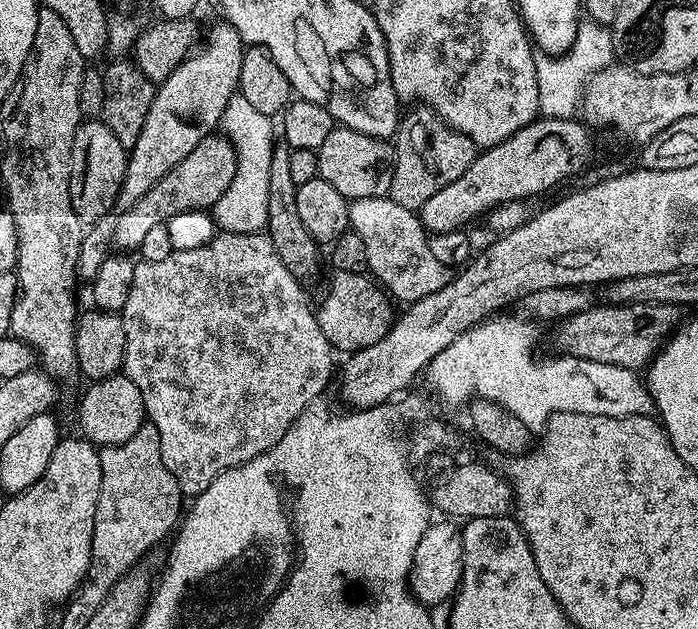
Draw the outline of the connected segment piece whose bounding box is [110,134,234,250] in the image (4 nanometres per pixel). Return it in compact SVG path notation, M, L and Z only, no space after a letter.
M220 134L205 136L174 170L166 173L161 180L154 182L136 202L128 208L120 208L115 213L116 221L111 221L111 243L116 243L120 250L139 249L142 238L152 228L159 228L170 218L183 212L204 210L215 201L216 197L227 188L234 171L234 153Z

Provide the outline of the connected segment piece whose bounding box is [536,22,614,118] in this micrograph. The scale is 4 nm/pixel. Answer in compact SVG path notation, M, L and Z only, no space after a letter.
M584 22L577 27L576 37L566 52L559 54L540 54L536 57L538 74L538 102L544 116L568 118L577 111L582 100L585 80L598 70L609 67L614 60L612 33L603 24Z

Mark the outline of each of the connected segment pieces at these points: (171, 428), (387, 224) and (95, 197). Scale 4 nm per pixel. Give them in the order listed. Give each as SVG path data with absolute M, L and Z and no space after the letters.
M217 231L207 244L197 248L177 248L161 261L144 260L133 267L132 278L128 281L128 297L118 313L120 330L124 334L122 372L130 378L130 382L134 382L134 386L138 386L147 423L152 424L158 434L162 462L166 470L174 474L185 497L195 498L202 490L206 490L209 482L218 478L218 474L250 462L250 458L273 448L284 437L288 427L300 417L300 407L305 403L303 400L308 388L316 392L323 390L328 380L330 345L319 330L304 333L304 292L300 284L301 281L290 270L286 270L286 266L282 266L282 260L278 258L270 238L264 232L238 234Z
M377 194L351 201L348 222L351 231L356 232L366 246L367 271L379 281L389 297L403 302L426 298L426 294L442 290L442 286L452 280L453 269L438 262L430 251L428 236L420 236L422 225L413 209L398 206L398 202L388 199L387 195Z
M99 118L85 119L72 135L68 150L68 197L74 214L81 222L100 222L105 219L107 212L113 211L120 194L120 183L124 180L128 165L128 152L121 142L107 129Z

